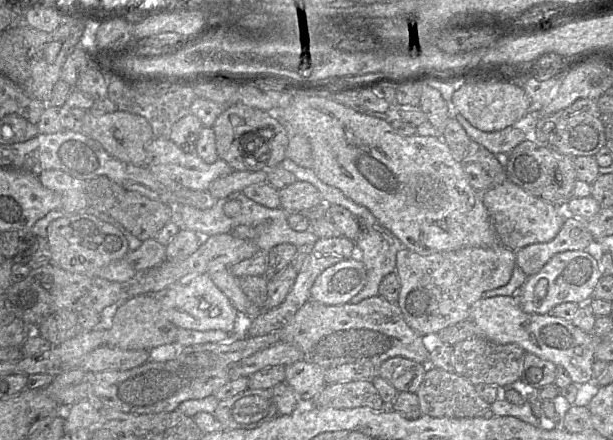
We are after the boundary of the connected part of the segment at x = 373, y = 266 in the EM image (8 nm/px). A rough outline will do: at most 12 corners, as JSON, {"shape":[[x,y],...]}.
{"shape":[[287,158],[278,166],[315,186],[323,203],[355,216],[366,284],[349,303],[377,296],[396,272],[400,240],[366,207]]}

